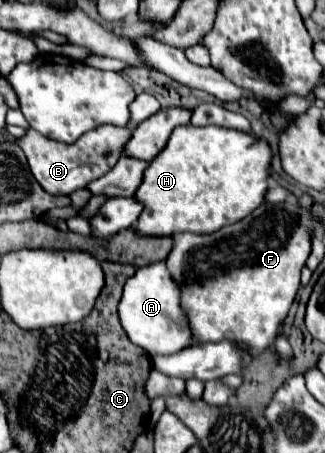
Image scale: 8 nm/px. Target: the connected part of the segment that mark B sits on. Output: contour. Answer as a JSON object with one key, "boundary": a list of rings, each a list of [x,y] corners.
{"boundary":[[[97,126],[95,130],[89,130],[83,134],[75,144],[61,144],[55,140],[49,140],[35,130],[29,130],[23,138],[19,138],[19,146],[27,154],[29,168],[35,176],[35,180],[41,184],[41,188],[49,194],[73,194],[75,190],[85,188],[89,182],[101,178],[107,174],[119,160],[123,144],[129,140],[131,130],[119,128],[119,126]]]}

